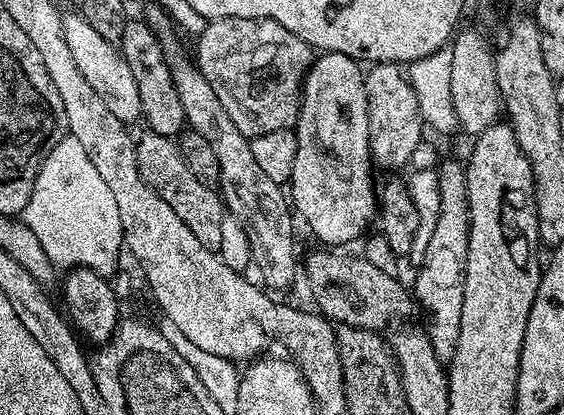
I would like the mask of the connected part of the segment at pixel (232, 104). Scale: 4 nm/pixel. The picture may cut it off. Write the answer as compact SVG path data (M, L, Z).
M218 17L209 20L206 31L199 33L195 41L194 60L200 74L206 83L210 83L214 95L218 95L222 111L234 119L234 127L238 127L244 137L251 139L266 135L266 131L292 129L295 126L300 114L300 90L304 87L304 76L314 60L311 45L269 17Z

